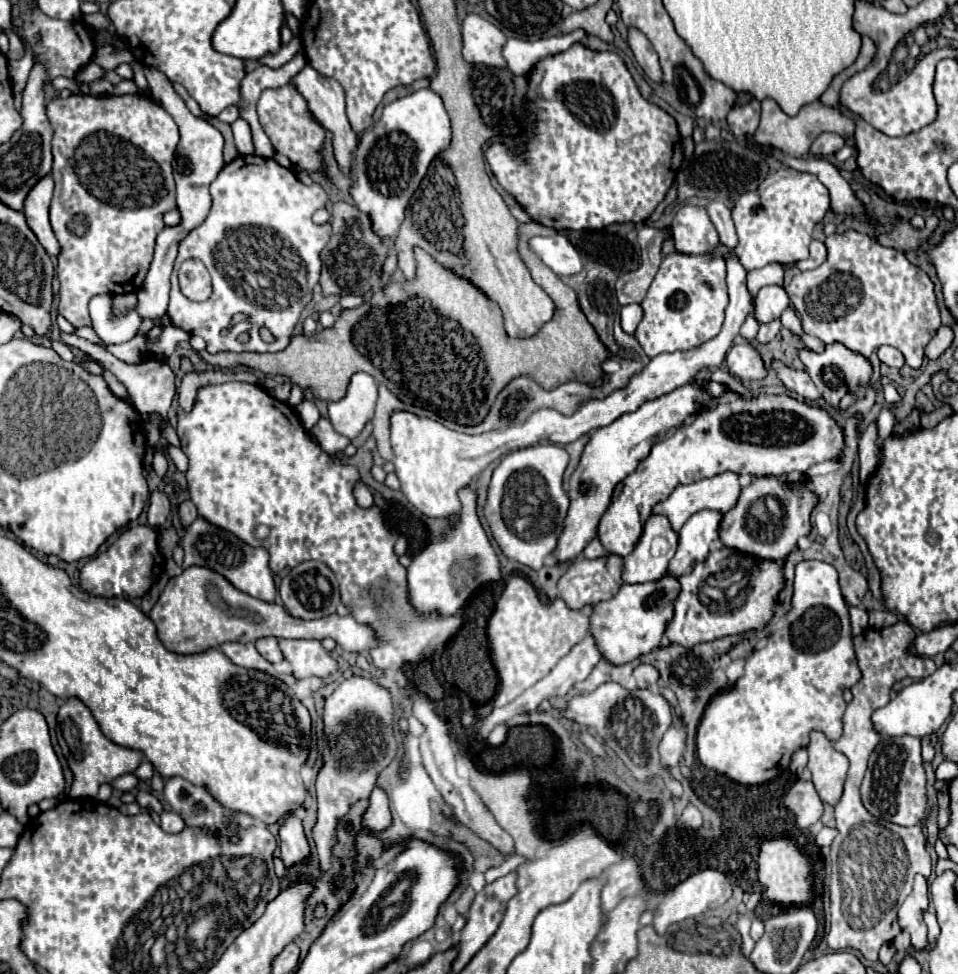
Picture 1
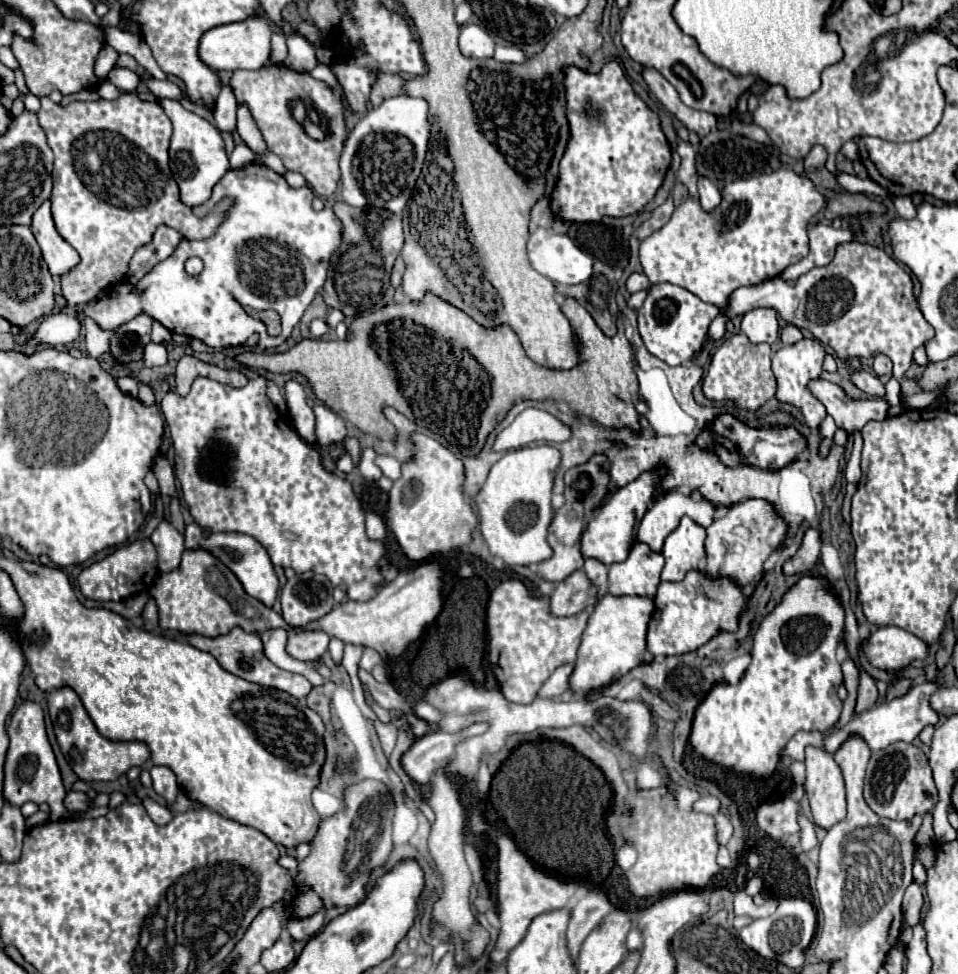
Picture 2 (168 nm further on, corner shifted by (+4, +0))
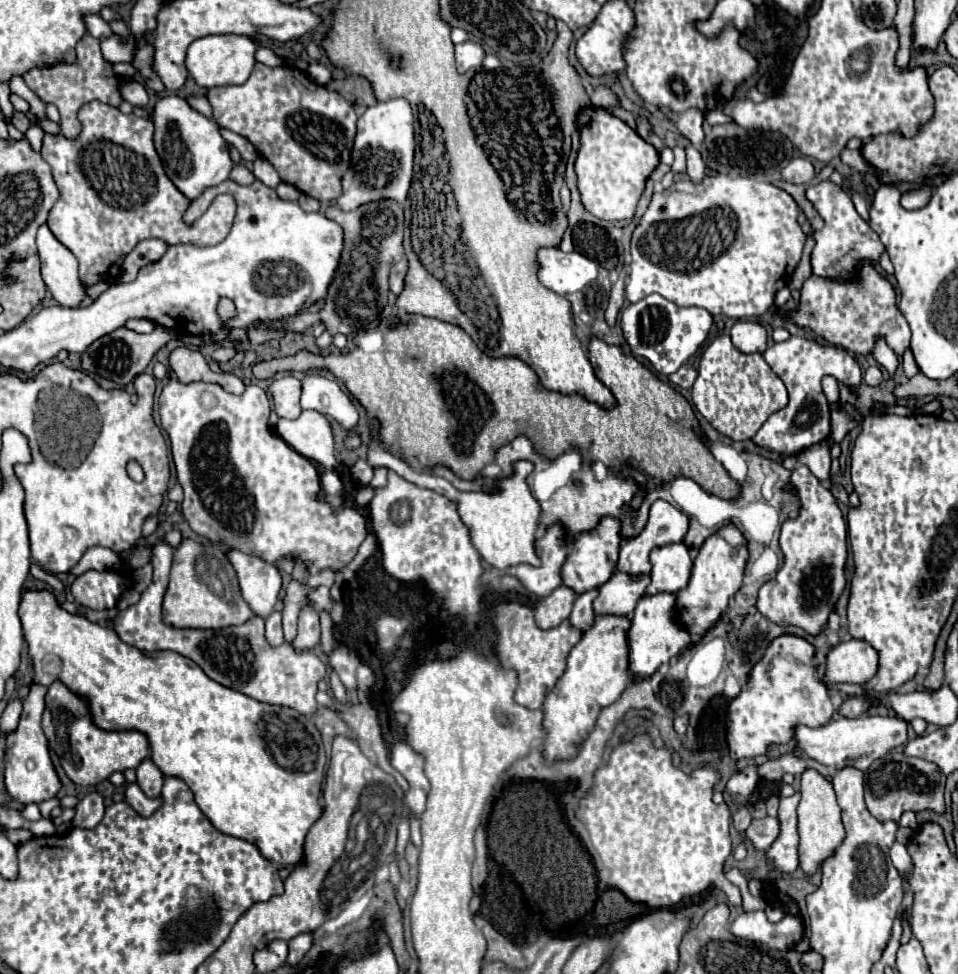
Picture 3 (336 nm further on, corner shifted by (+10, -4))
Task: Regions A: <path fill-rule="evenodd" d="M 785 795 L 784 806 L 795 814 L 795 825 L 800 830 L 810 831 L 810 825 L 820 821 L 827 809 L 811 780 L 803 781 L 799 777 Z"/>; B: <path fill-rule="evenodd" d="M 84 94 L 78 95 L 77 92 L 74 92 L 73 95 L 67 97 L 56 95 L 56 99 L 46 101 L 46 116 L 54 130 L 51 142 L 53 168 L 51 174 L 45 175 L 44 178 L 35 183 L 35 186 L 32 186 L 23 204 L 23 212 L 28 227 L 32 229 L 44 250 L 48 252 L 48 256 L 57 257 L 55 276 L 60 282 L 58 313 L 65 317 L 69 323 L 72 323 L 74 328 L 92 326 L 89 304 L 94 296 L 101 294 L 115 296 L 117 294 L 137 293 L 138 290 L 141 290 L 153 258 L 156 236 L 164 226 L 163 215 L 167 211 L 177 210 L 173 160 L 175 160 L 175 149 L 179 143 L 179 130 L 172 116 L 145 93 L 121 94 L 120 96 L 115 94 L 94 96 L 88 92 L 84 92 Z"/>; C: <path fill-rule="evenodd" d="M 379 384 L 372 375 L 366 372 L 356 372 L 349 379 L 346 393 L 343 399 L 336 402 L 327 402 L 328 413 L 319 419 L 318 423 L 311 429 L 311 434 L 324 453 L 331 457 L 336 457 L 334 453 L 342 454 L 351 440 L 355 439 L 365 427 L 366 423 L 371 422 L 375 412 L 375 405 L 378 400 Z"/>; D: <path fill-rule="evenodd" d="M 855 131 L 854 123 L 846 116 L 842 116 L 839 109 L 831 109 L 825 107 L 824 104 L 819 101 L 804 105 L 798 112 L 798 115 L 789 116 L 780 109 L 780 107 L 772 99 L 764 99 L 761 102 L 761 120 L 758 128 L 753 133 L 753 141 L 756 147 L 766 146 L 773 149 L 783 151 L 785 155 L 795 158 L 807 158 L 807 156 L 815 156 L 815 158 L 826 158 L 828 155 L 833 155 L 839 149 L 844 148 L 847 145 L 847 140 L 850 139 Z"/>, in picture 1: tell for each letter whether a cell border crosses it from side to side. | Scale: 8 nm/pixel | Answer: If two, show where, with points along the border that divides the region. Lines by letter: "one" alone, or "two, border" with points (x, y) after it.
A: one
B: two, border (51, 174), (54, 185), (48, 208), (48, 220), (59, 245), (57, 256)
C: two, border (325, 414), (331, 425), (338, 432), (351, 439)
D: two, border (847, 139), (838, 132), (824, 131), (811, 143), (810, 154)

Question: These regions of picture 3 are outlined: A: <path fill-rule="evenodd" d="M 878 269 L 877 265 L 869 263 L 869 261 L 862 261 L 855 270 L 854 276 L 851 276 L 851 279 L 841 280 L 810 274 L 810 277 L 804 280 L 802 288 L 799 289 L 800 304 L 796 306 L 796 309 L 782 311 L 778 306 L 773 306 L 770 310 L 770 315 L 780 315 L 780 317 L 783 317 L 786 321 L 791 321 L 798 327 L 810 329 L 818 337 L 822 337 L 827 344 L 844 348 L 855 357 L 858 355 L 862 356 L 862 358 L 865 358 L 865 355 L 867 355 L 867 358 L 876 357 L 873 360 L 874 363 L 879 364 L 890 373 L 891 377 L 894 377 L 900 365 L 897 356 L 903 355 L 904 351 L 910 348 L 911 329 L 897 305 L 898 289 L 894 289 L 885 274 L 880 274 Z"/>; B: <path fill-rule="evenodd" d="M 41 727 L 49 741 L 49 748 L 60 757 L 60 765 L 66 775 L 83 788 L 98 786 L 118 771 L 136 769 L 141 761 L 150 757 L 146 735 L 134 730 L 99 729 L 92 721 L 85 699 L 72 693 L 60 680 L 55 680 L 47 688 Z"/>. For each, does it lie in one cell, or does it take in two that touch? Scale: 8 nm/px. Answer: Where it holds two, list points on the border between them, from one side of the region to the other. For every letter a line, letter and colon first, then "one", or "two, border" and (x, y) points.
A: two, border (870, 356), (873, 346), (879, 339), (896, 356)
B: one

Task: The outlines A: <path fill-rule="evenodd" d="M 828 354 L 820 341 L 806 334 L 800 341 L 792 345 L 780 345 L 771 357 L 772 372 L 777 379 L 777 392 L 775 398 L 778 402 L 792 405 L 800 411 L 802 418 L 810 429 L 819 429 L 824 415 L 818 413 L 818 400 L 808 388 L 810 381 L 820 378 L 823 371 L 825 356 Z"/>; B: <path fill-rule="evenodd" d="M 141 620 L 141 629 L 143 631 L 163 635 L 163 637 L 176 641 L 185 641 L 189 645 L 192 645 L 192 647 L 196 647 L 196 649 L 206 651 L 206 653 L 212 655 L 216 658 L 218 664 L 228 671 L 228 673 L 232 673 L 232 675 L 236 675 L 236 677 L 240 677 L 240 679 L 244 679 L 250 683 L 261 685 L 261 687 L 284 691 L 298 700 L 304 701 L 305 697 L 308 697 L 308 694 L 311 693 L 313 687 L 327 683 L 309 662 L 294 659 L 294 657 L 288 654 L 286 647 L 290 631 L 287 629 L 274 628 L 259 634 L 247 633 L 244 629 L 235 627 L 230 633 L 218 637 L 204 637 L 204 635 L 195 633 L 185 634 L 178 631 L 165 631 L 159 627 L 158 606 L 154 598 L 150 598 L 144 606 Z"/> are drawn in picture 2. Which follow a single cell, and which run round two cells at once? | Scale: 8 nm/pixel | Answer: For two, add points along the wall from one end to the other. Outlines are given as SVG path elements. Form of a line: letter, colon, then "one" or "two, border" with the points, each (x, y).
A: one
B: two, border (261, 634), (263, 652), (281, 668), (301, 673), (313, 686)

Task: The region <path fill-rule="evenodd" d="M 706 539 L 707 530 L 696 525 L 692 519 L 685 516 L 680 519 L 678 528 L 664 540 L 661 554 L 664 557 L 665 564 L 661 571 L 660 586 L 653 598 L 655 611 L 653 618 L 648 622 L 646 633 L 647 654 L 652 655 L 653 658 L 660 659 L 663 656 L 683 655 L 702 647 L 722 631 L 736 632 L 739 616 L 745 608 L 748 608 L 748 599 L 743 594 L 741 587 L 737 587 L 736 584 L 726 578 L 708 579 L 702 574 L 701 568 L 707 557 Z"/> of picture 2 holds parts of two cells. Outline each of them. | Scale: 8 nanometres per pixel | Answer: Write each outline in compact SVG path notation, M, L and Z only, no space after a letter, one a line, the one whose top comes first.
M687 516L680 519L678 528L668 535L661 549L665 560L661 582L678 582L684 580L689 571L701 570L707 557L706 539L704 527Z
M701 570L689 571L678 582L661 582L653 601L655 611L648 622L646 650L657 659L695 651L722 631L736 632L739 616L748 608L741 587L726 578L708 579Z

